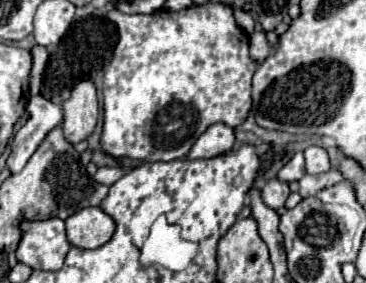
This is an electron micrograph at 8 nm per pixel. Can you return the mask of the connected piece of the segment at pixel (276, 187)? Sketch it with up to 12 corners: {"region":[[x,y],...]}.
{"region":[[279,178],[261,188],[263,202],[273,210],[285,206],[289,184]]}

